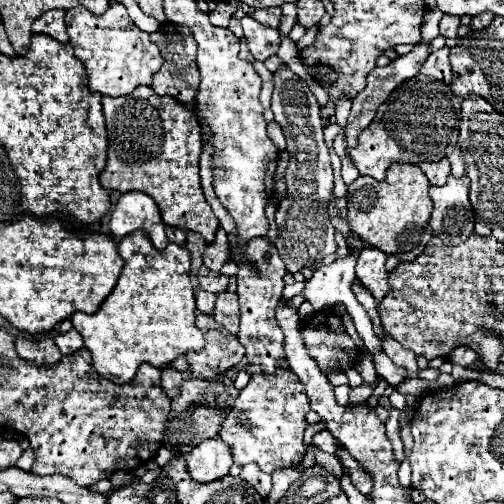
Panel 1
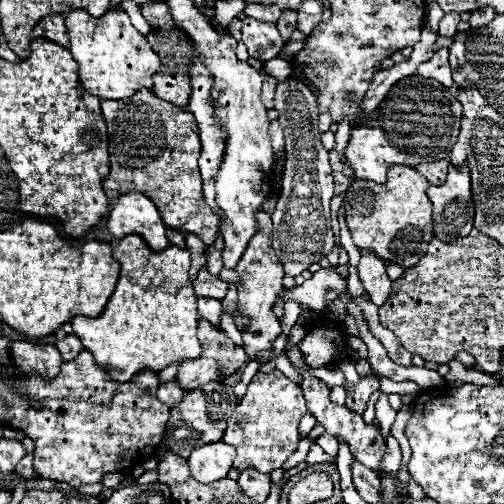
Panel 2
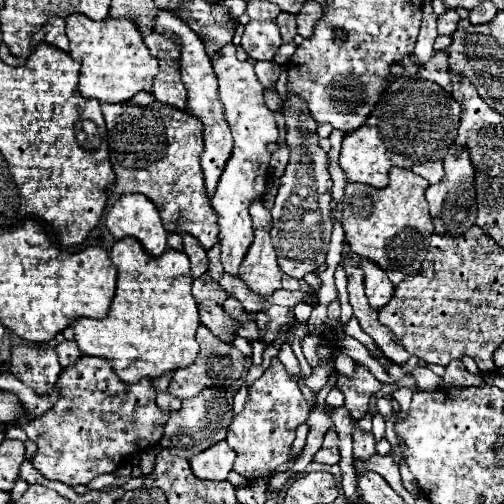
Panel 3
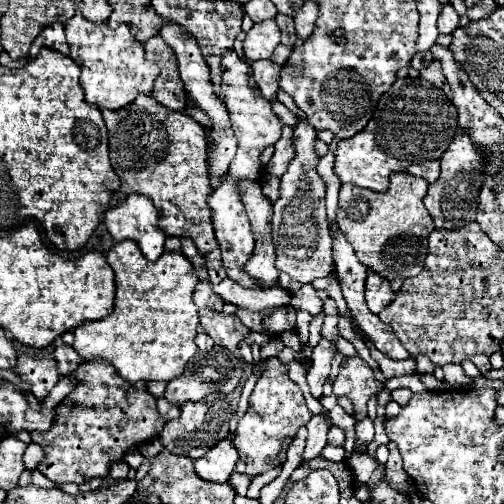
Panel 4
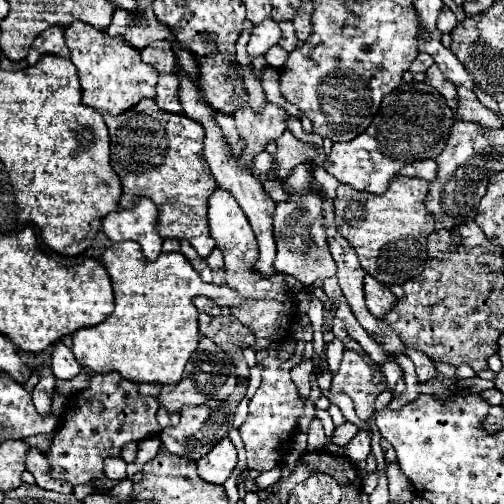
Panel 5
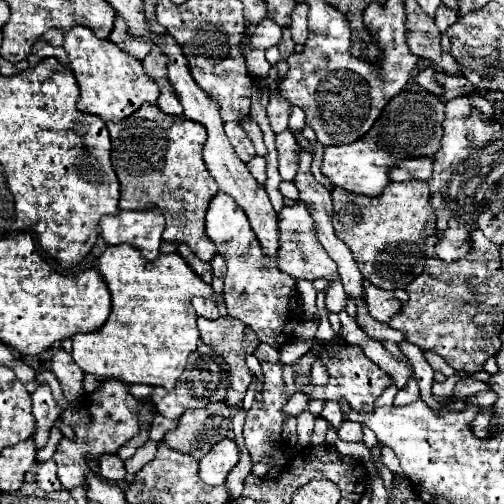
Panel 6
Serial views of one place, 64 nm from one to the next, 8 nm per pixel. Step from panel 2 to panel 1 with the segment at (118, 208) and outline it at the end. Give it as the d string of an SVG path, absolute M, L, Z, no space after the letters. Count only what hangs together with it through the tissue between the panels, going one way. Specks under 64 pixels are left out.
M126 192L114 206L110 216L110 230L116 240L128 236L134 230L142 230L152 240L154 248L162 250L168 244L164 222L156 202L144 192Z

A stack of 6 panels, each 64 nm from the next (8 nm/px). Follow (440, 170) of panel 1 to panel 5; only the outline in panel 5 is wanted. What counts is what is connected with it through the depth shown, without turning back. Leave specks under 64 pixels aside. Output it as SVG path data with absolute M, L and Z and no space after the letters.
M418 160L414 164L406 164L398 176L408 176L408 178L422 178L432 182L436 178L436 162L434 160Z

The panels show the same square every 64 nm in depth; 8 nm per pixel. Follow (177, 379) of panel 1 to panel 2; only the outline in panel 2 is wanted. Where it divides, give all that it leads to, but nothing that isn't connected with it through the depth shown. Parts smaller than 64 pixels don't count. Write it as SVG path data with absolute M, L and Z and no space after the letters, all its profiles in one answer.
M168 382L168 384L164 384L164 386L158 388L158 400L164 402L164 404L168 404L170 408L174 408L176 404L180 404L180 398L182 398L182 390L174 382Z

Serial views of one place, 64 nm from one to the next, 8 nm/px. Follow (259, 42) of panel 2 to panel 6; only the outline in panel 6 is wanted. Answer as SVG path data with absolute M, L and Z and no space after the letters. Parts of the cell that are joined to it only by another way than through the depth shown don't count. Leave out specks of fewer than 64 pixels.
M264 18L264 20L256 26L256 30L254 30L252 38L250 38L250 44L252 44L252 48L266 50L266 48L270 48L270 46L276 46L276 44L280 42L280 38L282 38L282 28L280 28L274 20Z

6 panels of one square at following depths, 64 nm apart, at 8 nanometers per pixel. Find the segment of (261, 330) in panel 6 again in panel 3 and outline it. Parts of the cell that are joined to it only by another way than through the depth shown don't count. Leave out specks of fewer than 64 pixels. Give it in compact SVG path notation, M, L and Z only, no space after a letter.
M226 44L218 50L218 54L212 58L214 72L218 76L218 92L220 100L226 108L226 120L232 128L234 136L234 152L226 164L226 170L218 182L218 188L214 196L210 198L210 204L218 216L220 226L220 246L222 246L222 264L224 272L238 276L238 266L242 264L244 256L248 254L248 248L254 240L252 232L252 218L248 216L250 202L258 196L264 196L266 186L256 186L256 178L268 176L268 164L270 164L270 152L266 150L270 142L278 140L278 126L274 120L274 112L268 110L264 102L264 90L254 74L254 66L248 62L240 62L236 58L236 46Z

